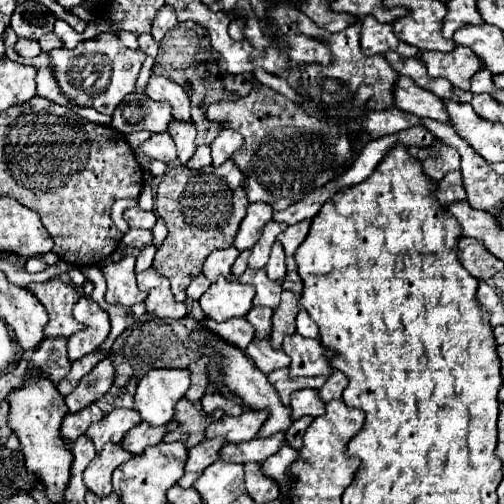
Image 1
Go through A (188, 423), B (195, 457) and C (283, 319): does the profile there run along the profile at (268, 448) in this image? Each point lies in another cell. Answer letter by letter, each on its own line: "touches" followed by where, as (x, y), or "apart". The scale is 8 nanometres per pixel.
A: apart
B: touches (220, 449)
C: apart

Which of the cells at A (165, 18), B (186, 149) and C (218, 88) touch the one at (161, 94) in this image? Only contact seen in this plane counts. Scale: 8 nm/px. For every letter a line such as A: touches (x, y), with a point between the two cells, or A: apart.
A: apart
B: touches (181, 120)
C: touches (182, 88)

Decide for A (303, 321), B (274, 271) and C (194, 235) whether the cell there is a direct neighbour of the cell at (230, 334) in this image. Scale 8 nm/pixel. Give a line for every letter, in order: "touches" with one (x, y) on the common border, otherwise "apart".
A: apart
B: apart
C: apart

